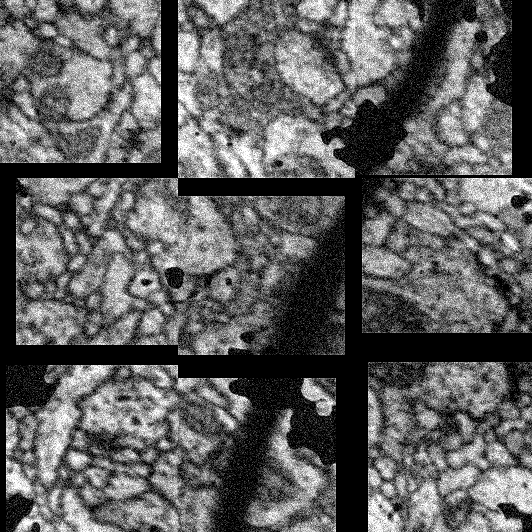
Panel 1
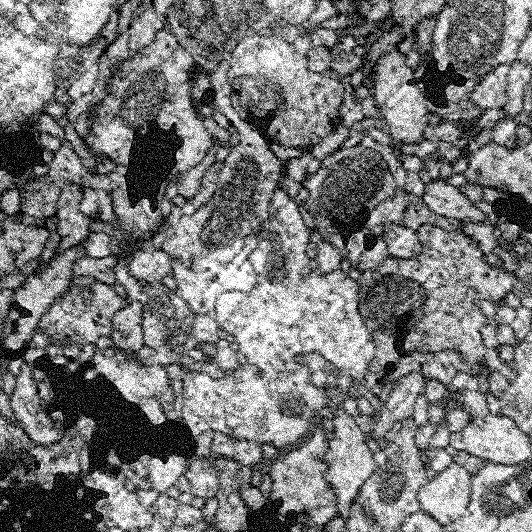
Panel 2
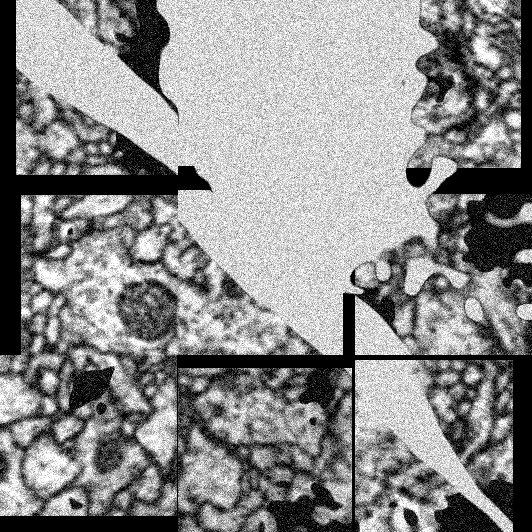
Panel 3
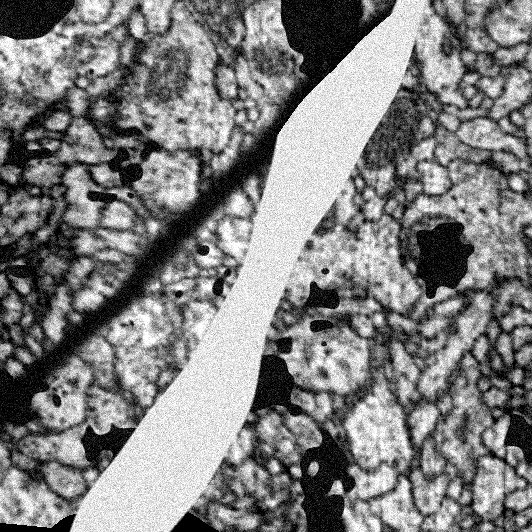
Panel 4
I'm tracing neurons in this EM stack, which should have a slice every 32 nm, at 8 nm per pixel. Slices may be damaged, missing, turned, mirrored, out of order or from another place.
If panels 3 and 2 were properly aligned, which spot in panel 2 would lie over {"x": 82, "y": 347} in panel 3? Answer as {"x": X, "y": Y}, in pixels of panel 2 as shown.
{"x": 456, "y": 350}

